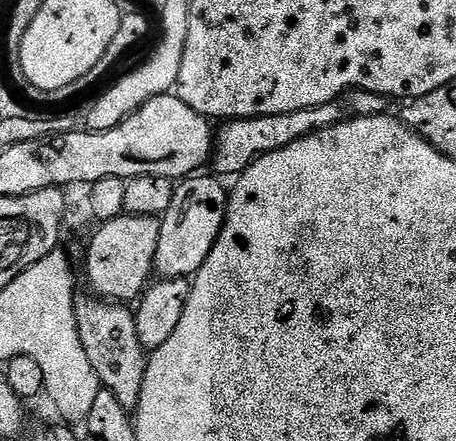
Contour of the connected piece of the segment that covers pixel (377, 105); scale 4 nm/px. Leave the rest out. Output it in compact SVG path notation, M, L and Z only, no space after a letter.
M348 90L335 98L333 102L318 104L314 108L298 108L298 112L282 112L274 116L258 116L257 118L234 118L219 127L214 138L214 153L210 159L210 166L217 175L243 174L250 164L254 164L262 156L270 152L278 152L278 148L286 148L286 144L294 144L294 140L302 140L314 132L322 132L322 128L330 128L339 122L346 122L357 116L365 118L371 114L389 113L389 99L382 94L375 94L369 90Z

